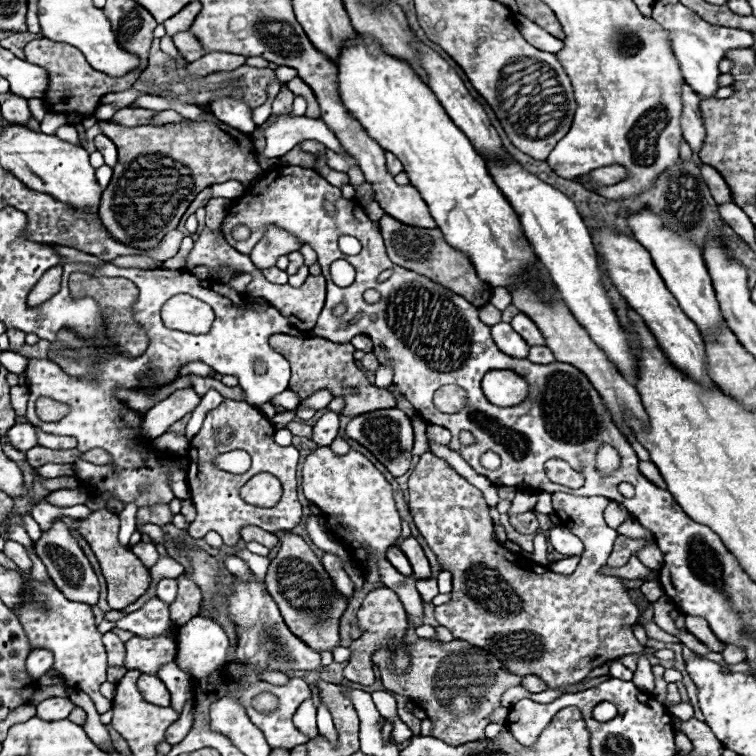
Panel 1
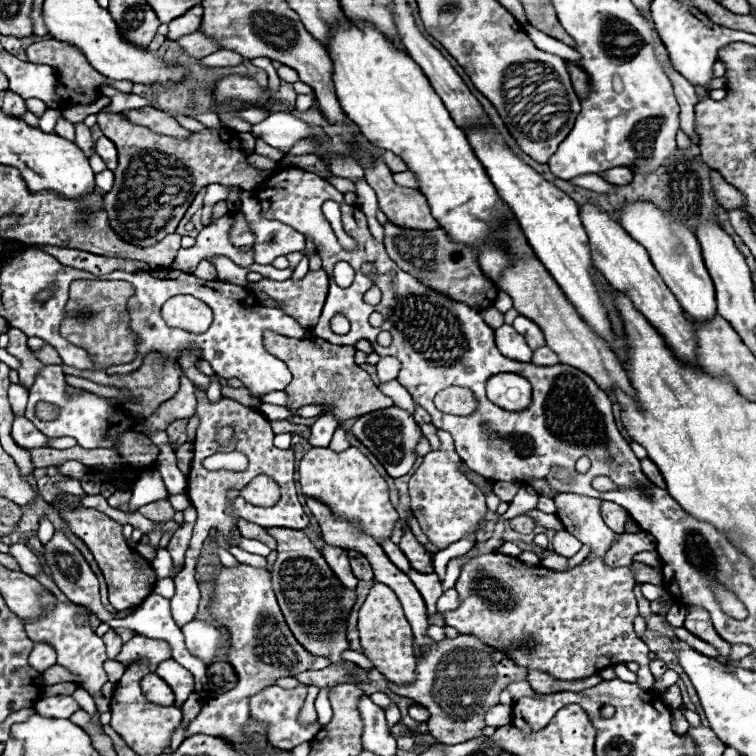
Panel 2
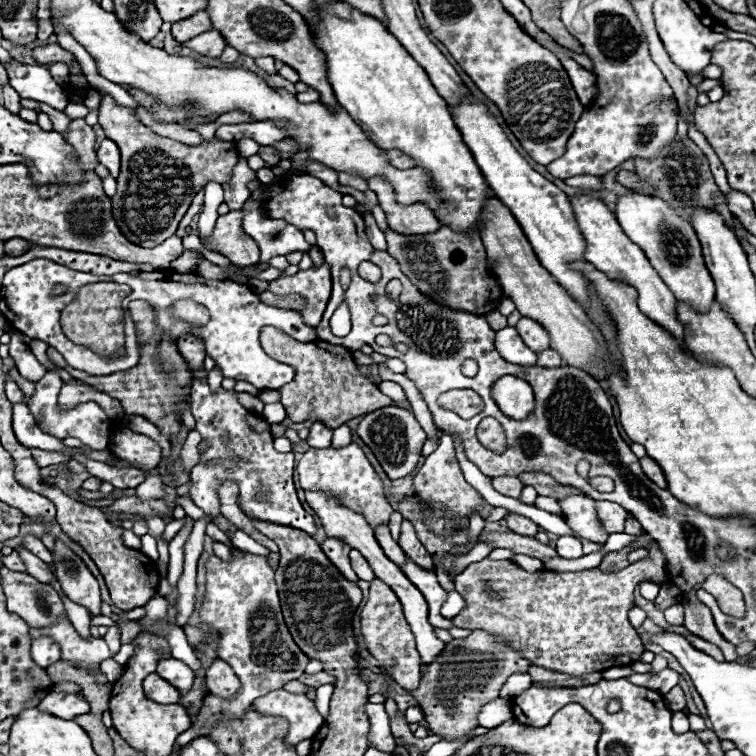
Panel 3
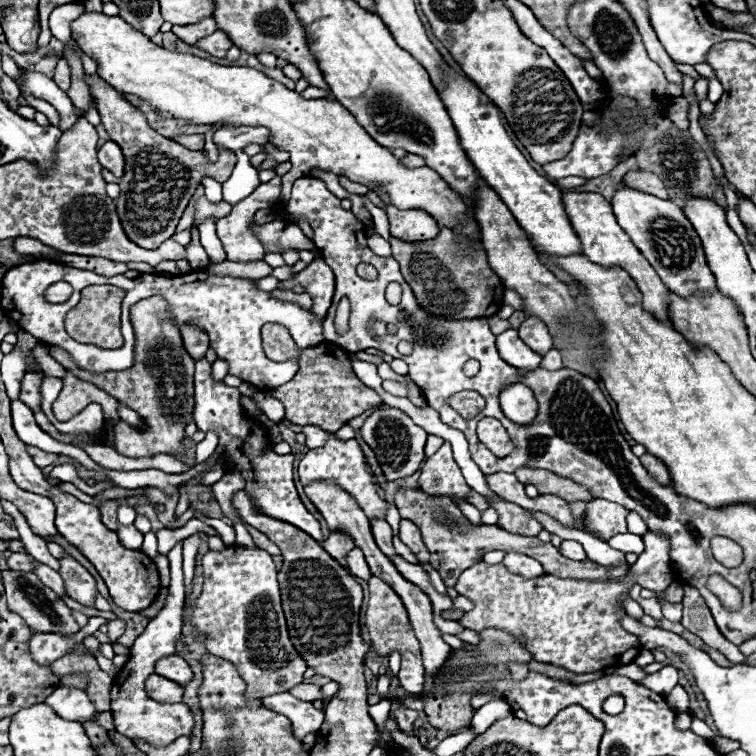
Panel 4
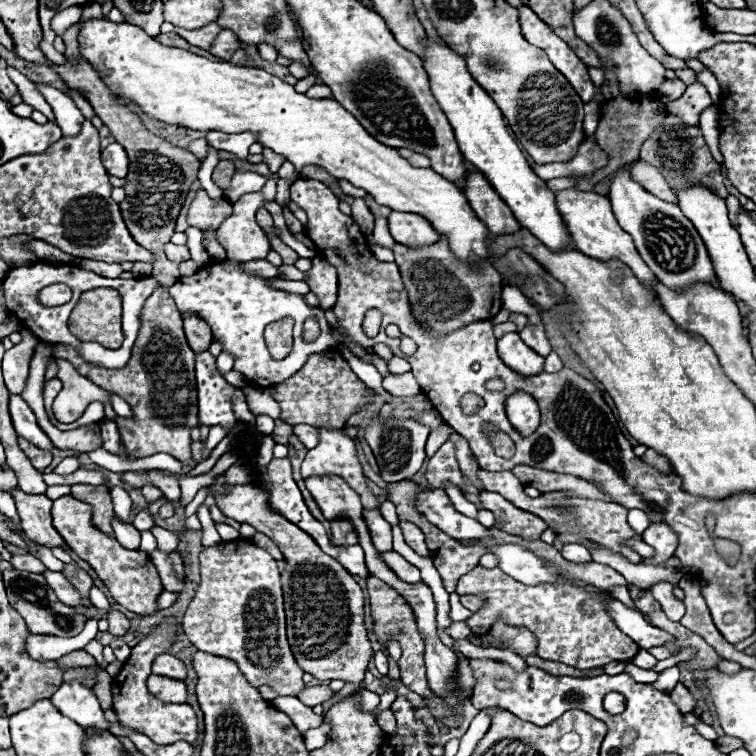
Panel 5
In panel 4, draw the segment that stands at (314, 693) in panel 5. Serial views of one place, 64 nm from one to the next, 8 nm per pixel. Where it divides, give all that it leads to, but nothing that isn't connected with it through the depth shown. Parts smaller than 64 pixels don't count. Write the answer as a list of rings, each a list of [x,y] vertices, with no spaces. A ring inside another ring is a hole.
[[[298,684],[296,688],[290,690],[290,694],[294,694],[296,698],[304,700],[304,702],[314,702],[314,700],[322,700],[322,690],[314,684]]]

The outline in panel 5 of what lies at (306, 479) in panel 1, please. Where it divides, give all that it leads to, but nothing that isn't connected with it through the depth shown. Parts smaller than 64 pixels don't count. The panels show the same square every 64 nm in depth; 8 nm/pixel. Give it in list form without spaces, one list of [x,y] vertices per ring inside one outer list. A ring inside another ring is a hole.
[[[320,426],[320,442],[316,448],[308,450],[304,462],[302,462],[302,476],[308,478],[308,476],[316,476],[316,474],[338,474],[342,476],[362,498],[362,506],[366,510],[378,510],[380,508],[380,502],[376,500],[376,496],[370,492],[368,488],[368,478],[362,474],[362,466],[356,458],[356,450],[354,450],[354,440],[348,438],[344,434],[342,428],[326,428],[326,426]]]

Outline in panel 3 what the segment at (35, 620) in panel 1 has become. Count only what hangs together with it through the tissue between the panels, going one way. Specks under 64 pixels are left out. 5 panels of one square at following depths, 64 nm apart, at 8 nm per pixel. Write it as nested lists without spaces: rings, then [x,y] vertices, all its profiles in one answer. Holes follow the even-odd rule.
[[[58,622],[50,628],[30,628],[30,636],[32,638],[40,638],[40,636],[52,636],[60,648],[62,648],[62,660],[70,660],[80,664],[86,670],[94,670],[96,674],[100,674],[98,664],[106,658],[112,658],[108,644],[100,638],[90,638],[84,640],[70,622]]]

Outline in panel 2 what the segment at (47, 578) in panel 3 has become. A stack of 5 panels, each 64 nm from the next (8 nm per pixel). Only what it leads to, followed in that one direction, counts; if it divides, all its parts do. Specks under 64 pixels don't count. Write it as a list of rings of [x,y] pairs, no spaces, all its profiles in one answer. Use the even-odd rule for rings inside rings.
[[[12,544],[10,546],[10,554],[20,562],[22,572],[26,572],[30,576],[36,576],[36,574],[42,572],[40,558],[28,546],[24,546],[24,544]]]

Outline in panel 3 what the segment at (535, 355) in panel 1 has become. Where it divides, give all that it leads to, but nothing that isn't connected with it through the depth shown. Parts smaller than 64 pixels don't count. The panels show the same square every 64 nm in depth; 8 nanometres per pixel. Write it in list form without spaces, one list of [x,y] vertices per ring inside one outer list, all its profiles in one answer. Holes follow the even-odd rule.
[[[548,348],[548,350],[538,354],[538,364],[548,366],[548,368],[558,368],[558,366],[562,366],[562,358],[560,358],[560,354],[556,350]]]

